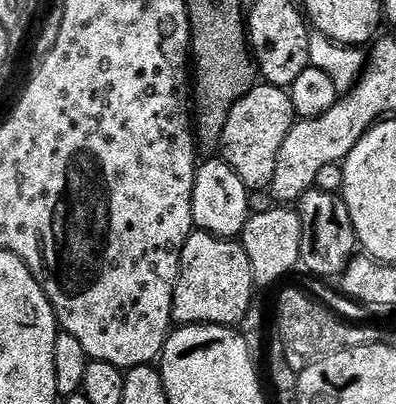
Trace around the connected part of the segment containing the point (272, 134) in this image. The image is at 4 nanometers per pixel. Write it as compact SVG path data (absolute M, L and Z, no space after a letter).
M265 83L256 84L231 107L226 117L219 145L224 162L235 164L237 155L244 159L244 163L235 164L236 172L243 179L252 181L255 175L261 175L264 181L270 180L280 146L290 133L295 119L291 94L285 88Z

